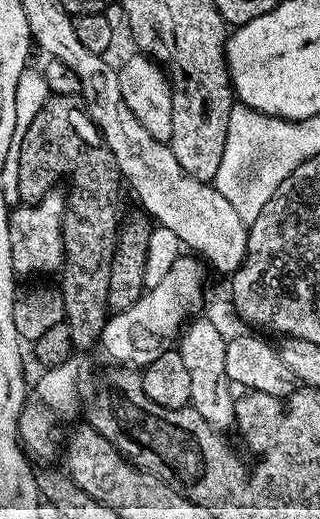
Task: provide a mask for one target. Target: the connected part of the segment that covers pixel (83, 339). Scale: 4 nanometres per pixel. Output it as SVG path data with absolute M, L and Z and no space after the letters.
M49 97L30 123L21 142L18 158L18 196L21 203L41 202L57 185L56 178L72 174L72 191L67 191L62 240L64 241L64 279L58 289L64 296L65 319L73 347L93 344L88 327L88 309L96 310L108 300L110 264L116 250L120 218L121 174L99 128L92 123L85 107L76 98Z

